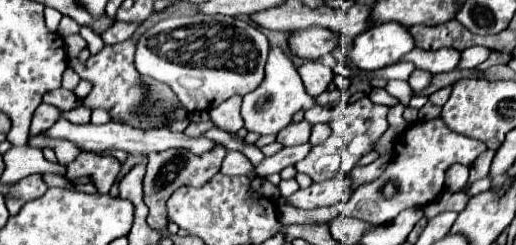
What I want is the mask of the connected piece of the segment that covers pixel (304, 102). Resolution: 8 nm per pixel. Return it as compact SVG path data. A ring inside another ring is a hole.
M272 47L270 55L268 55L268 63L266 63L266 77L264 77L262 85L258 89L254 89L252 93L244 95L244 101L242 101L242 119L246 123L244 127L248 131L256 131L260 135L278 133L292 121L294 113L306 111L314 105L316 105L316 99L312 95L308 95L292 59L280 47Z

